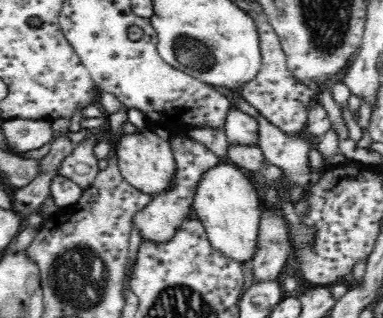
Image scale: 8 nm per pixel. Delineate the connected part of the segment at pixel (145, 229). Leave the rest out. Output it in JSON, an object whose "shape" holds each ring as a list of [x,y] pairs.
{"shape":[[[185,130],[172,131],[168,142],[175,157],[173,182],[165,192],[159,192],[142,211],[134,216],[134,228],[138,228],[144,240],[152,240],[152,242],[169,240],[175,234],[175,228],[179,228],[183,220],[187,220],[193,215],[191,204],[193,204],[197,182],[201,180],[203,172],[207,172],[209,168],[213,168],[215,164],[221,162],[220,156],[209,150],[201,141],[188,136]]]}

